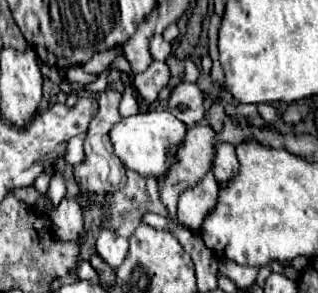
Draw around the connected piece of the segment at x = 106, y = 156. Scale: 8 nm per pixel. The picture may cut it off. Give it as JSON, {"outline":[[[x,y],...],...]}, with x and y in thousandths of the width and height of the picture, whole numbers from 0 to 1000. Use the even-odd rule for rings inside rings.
{"outline":[[[330,307],[305,328],[311,348],[311,382],[305,396],[286,410],[280,444],[274,444],[274,471],[267,471],[267,546],[255,560],[230,567],[230,594],[236,594],[236,621],[255,648],[292,655],[292,662],[349,662],[368,655],[374,642],[387,642],[387,628],[399,621],[393,601],[393,567],[381,560],[381,546],[362,532],[355,519],[355,491],[343,478],[343,444],[381,410],[374,389],[374,341],[381,341],[381,314],[368,307]]]}

